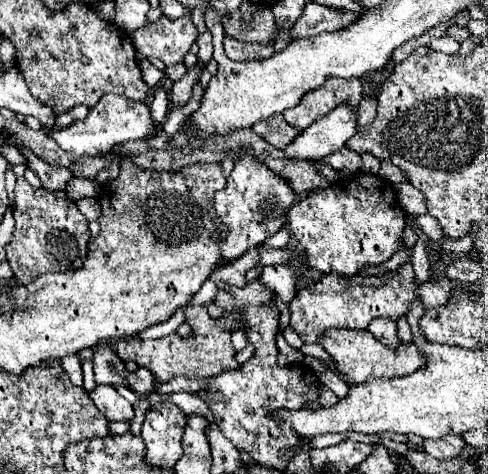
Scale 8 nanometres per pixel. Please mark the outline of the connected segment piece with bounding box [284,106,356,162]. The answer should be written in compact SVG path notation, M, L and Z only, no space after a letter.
M348 106L334 108L328 116L316 120L310 128L298 134L286 148L286 158L318 162L332 152L338 152L346 140L356 134L356 112Z

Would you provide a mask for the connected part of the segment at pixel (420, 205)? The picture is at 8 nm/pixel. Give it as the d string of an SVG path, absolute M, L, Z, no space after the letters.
M400 182L394 184L394 190L398 194L398 204L412 216L424 214L426 212L426 204L424 204L424 196L410 184L410 182Z

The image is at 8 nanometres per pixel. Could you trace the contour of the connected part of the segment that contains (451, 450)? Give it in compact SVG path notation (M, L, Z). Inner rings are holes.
M444 436L428 442L428 454L434 458L458 458L464 446L466 440L462 436Z

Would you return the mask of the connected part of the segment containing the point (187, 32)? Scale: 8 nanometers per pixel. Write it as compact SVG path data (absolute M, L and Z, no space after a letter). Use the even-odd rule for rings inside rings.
M160 16L158 22L152 22L134 32L134 48L144 58L160 58L166 66L178 64L184 60L184 54L196 42L198 32L188 16L168 20Z

